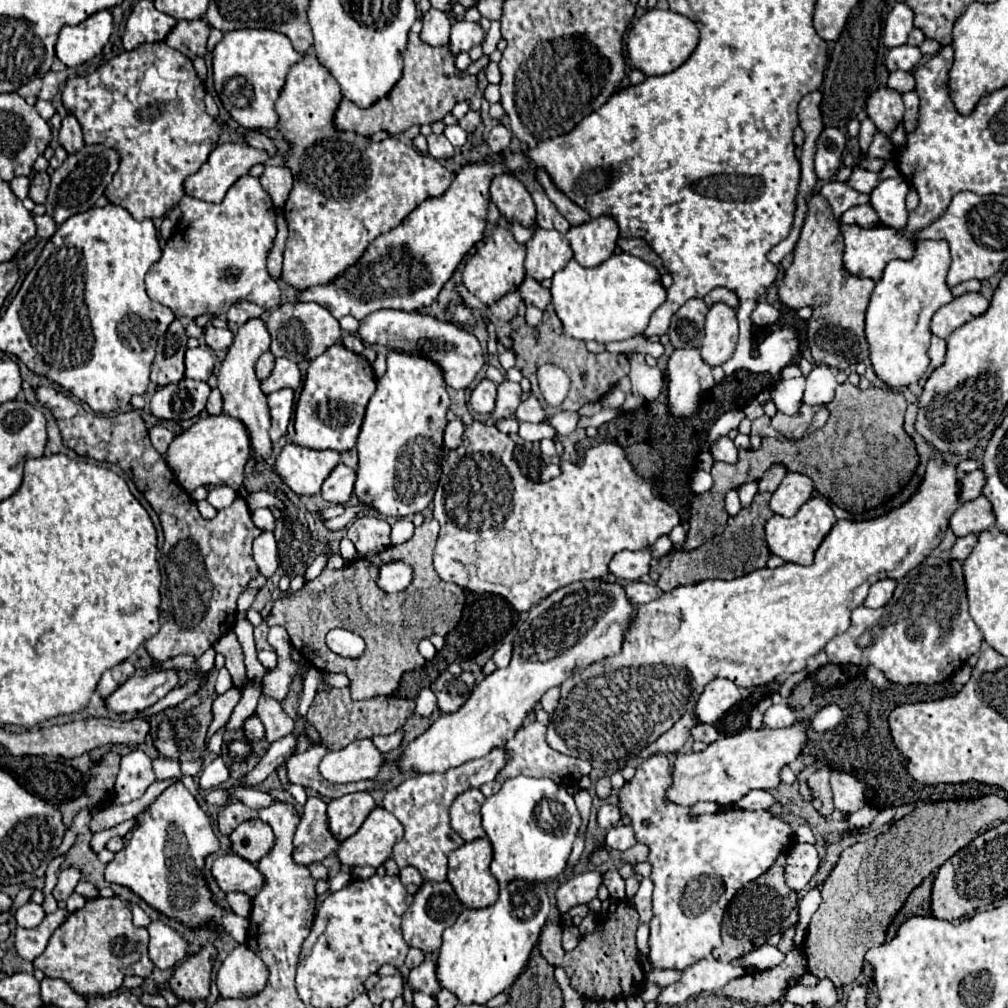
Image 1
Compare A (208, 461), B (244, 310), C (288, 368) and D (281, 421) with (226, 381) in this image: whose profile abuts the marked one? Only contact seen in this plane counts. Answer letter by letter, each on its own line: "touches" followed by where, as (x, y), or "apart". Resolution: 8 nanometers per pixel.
A: touches (244, 427)
B: touches (250, 319)
C: touches (261, 389)
D: touches (269, 418)

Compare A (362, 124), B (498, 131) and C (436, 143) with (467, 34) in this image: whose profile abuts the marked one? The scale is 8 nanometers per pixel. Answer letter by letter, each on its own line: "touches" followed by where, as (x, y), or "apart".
A: touches (449, 49)
B: apart
C: apart

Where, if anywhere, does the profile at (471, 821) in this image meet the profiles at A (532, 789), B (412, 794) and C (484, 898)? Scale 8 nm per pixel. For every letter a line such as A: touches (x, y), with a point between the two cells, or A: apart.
A: touches (481, 818)
B: touches (449, 815)
C: touches (475, 839)

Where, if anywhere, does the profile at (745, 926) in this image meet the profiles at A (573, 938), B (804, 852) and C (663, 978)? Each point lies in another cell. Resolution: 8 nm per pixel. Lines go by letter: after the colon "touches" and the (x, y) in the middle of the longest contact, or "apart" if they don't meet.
A: apart
B: touches (784, 876)
C: apart

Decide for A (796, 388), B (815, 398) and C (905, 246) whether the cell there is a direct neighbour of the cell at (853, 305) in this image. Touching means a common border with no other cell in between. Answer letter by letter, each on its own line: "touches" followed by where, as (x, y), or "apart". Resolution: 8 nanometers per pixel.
A: apart
B: touches (827, 365)
C: touches (843, 261)

